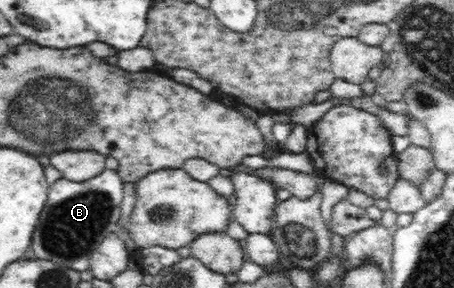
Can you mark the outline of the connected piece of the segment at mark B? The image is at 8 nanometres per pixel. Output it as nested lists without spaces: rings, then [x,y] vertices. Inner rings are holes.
[[[106,168],[86,181],[60,178],[50,184],[47,200],[33,233],[31,248],[35,258],[50,260],[79,272],[86,271],[90,267],[90,252],[109,233],[120,231],[120,203],[124,200],[124,183],[116,170]]]

